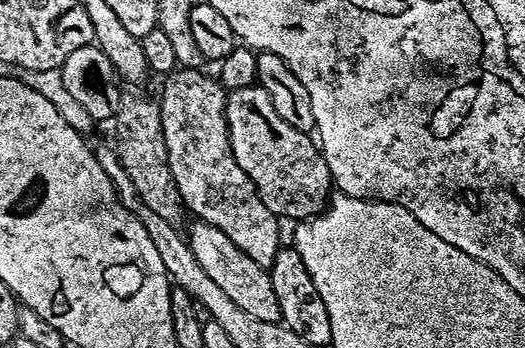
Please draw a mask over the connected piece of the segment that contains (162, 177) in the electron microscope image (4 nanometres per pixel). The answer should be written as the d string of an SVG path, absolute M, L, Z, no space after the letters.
M124 92L119 98L114 125L115 137L119 140L119 162L125 167L125 175L129 175L129 183L133 183L133 191L137 191L141 203L145 203L149 211L157 211L157 215L166 221L178 222L178 217L184 216L185 206L169 171L158 104L154 100L146 101L139 93Z

